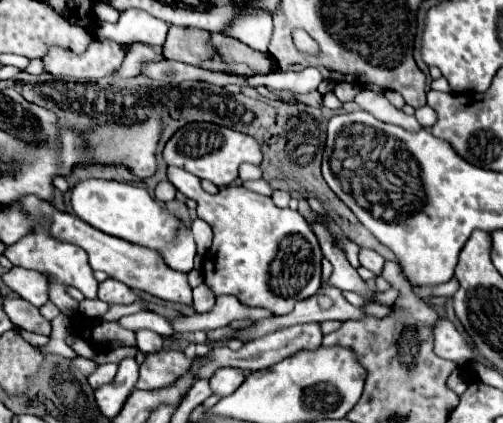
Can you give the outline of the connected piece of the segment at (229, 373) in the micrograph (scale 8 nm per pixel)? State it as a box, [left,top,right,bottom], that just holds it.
[210,369,244,397]

